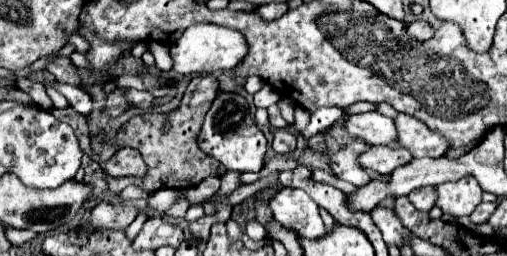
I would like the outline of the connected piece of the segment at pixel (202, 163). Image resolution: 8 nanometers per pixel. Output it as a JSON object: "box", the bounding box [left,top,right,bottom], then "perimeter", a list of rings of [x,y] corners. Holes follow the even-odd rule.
{"box":[106,76,222,194],"perimeter":[[[200,76],[196,90],[188,98],[184,98],[176,110],[166,112],[166,114],[146,112],[146,114],[134,116],[130,122],[126,122],[118,130],[114,146],[116,148],[122,148],[122,146],[136,148],[142,154],[148,170],[144,176],[120,176],[120,178],[116,178],[116,176],[106,174],[108,192],[118,194],[120,190],[124,190],[130,184],[136,184],[138,188],[142,188],[146,192],[154,192],[160,188],[186,190],[186,188],[198,186],[208,176],[220,176],[222,172],[220,172],[218,160],[204,154],[196,144],[202,116],[206,114],[206,108],[210,108],[210,100],[214,100],[214,92],[218,92],[218,80],[214,76]],[[166,124],[168,124],[168,130],[164,130]]]}

